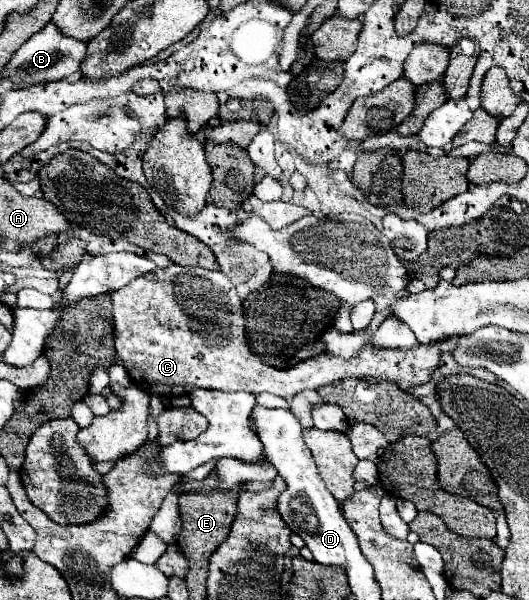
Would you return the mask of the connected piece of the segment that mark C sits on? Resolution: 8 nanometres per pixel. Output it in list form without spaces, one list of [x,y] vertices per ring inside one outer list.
[[[171,264],[167,268],[157,268],[141,278],[135,278],[121,290],[111,292],[113,300],[113,338],[115,338],[115,350],[121,358],[125,370],[129,372],[129,378],[135,386],[149,394],[157,394],[161,398],[167,396],[167,400],[187,396],[195,388],[215,388],[223,392],[269,392],[275,396],[281,396],[285,400],[291,400],[301,390],[315,390],[323,384],[331,384],[341,378],[365,378],[371,382],[389,380],[395,382],[399,388],[409,390],[409,386],[423,384],[431,378],[433,370],[439,366],[439,344],[417,344],[409,350],[363,350],[357,358],[345,362],[339,358],[333,358],[329,354],[319,354],[309,360],[303,360],[301,364],[295,364],[287,370],[277,370],[273,366],[261,364],[261,362],[247,362],[245,354],[245,318],[243,318],[243,306],[235,292],[235,286],[231,280],[217,270],[205,270],[199,266],[179,266]]]

